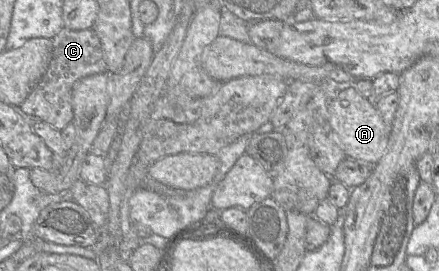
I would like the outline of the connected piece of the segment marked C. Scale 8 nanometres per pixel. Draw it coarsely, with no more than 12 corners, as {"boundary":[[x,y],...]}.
{"boundary":[[63,27],[20,107],[55,129],[73,120],[72,87],[105,73],[93,28]]}

